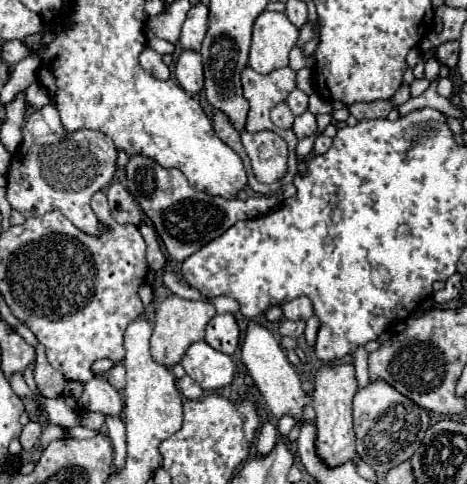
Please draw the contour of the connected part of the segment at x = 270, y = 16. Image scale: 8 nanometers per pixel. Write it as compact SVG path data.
M264 11L252 33L252 47L248 65L256 73L272 73L274 69L288 65L288 53L298 41L298 29L286 17L286 13Z

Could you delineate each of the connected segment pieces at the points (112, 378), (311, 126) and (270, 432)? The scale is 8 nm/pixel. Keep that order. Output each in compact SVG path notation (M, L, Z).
M122 363L114 365L114 367L106 373L106 379L110 381L110 385L112 385L114 389L122 391L122 389L124 389L124 365L122 365Z
M306 111L304 115L296 117L296 121L292 125L292 131L296 133L298 139L304 139L304 137L316 133L316 115L310 113L310 111Z
M266 421L262 425L262 429L260 429L260 435L258 435L258 443L256 443L258 453L270 453L272 447L274 447L274 443L276 443L276 439L278 439L276 425L270 423L270 421Z

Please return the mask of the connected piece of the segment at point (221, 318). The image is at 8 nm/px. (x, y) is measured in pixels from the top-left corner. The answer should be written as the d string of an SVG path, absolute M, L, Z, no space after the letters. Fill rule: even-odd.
M214 315L206 325L206 343L226 355L232 355L240 343L240 329L234 315Z

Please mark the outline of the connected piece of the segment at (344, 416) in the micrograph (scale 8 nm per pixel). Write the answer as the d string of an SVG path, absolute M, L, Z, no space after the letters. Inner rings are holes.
M352 365L340 367L322 367L316 375L316 389L312 393L312 407L316 411L316 455L328 465L338 467L348 461L354 461L356 453L356 435L352 427L352 397L358 391Z

